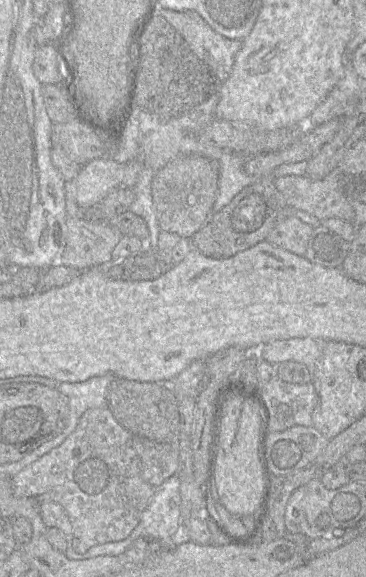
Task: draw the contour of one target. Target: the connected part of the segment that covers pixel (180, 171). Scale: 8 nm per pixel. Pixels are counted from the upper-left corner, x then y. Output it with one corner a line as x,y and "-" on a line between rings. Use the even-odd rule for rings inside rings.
183,154
157,171
152,179
152,199
162,231
192,239
212,215
218,193
218,161
199,154

